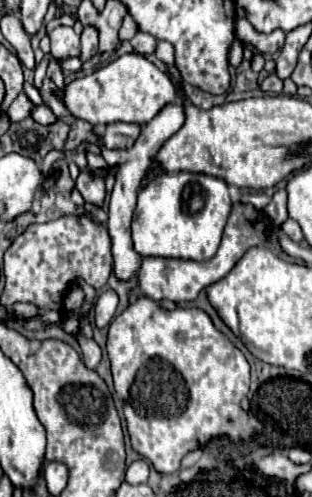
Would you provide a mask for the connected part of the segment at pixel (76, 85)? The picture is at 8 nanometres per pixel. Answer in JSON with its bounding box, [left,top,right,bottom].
[62,53,176,125]

